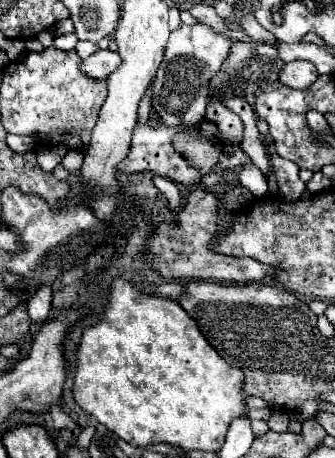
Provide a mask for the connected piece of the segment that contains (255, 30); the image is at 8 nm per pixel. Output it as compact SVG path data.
M246 16L244 18L244 32L248 34L248 36L252 36L252 40L256 40L256 38L262 38L262 44L266 44L266 42L270 42L270 44L274 44L274 42L278 42L278 38L274 38L272 34L268 34L268 30L264 30L260 24L254 24L256 20L254 20L254 16Z

